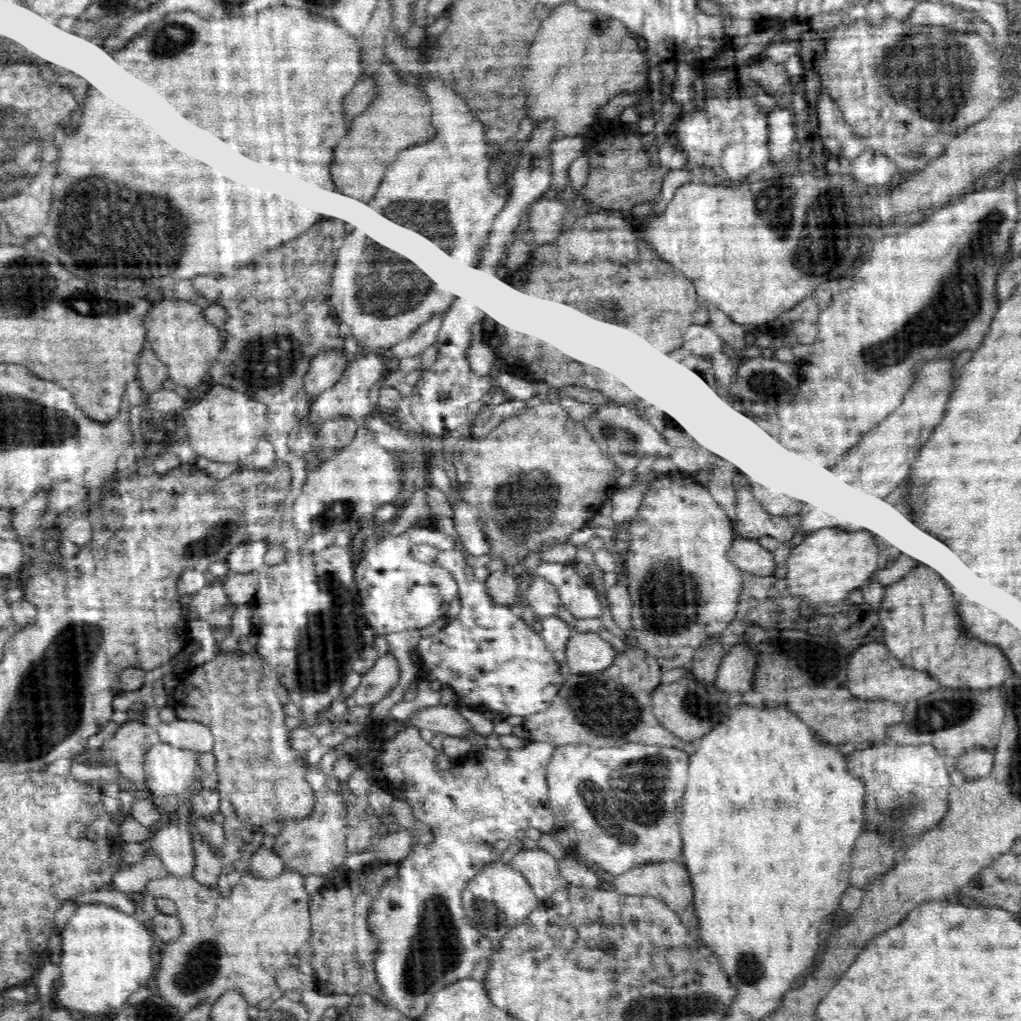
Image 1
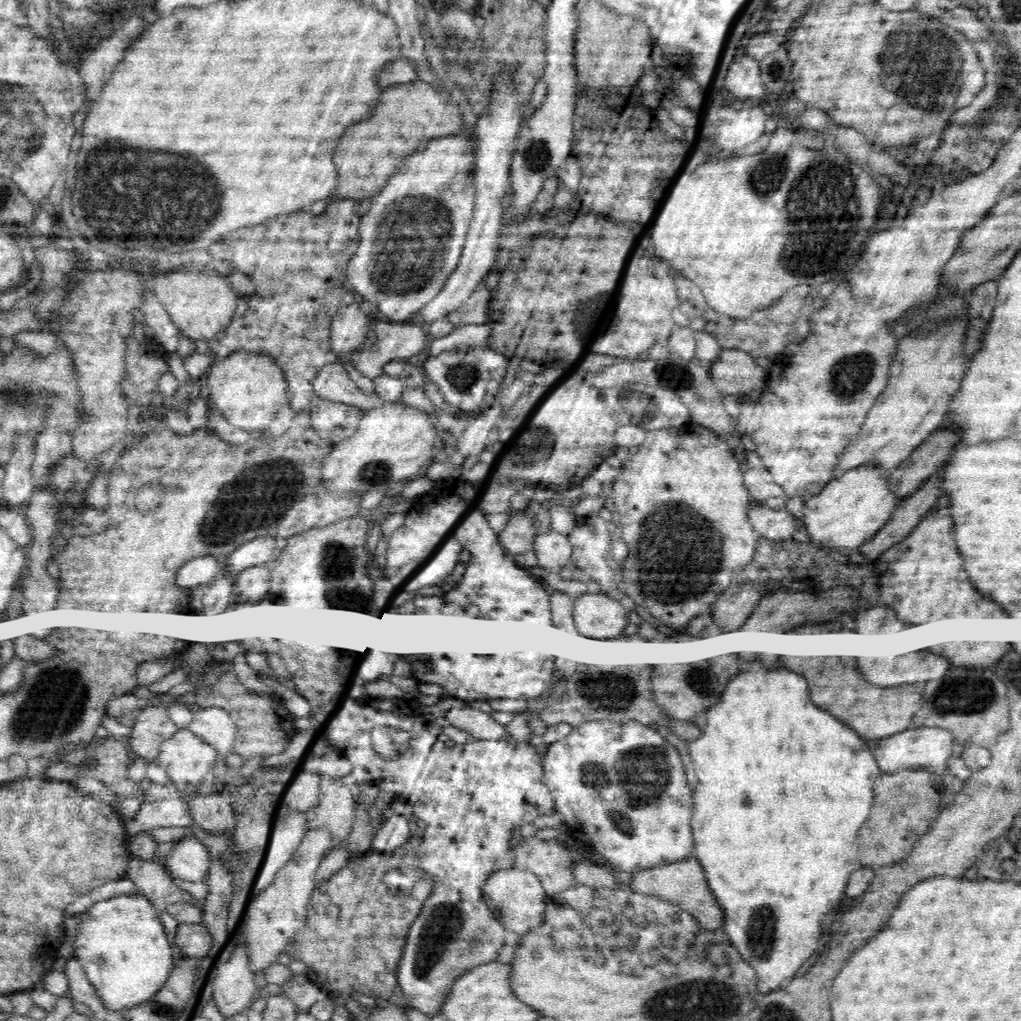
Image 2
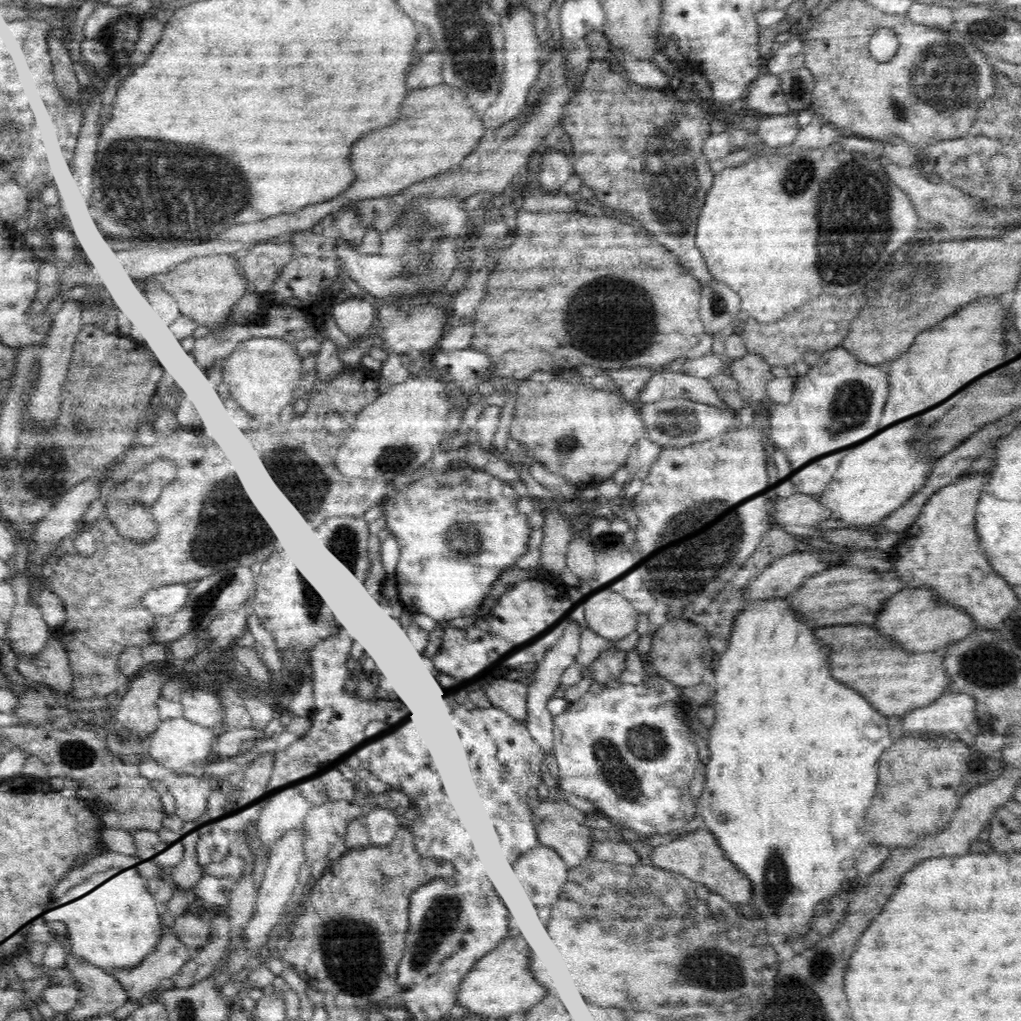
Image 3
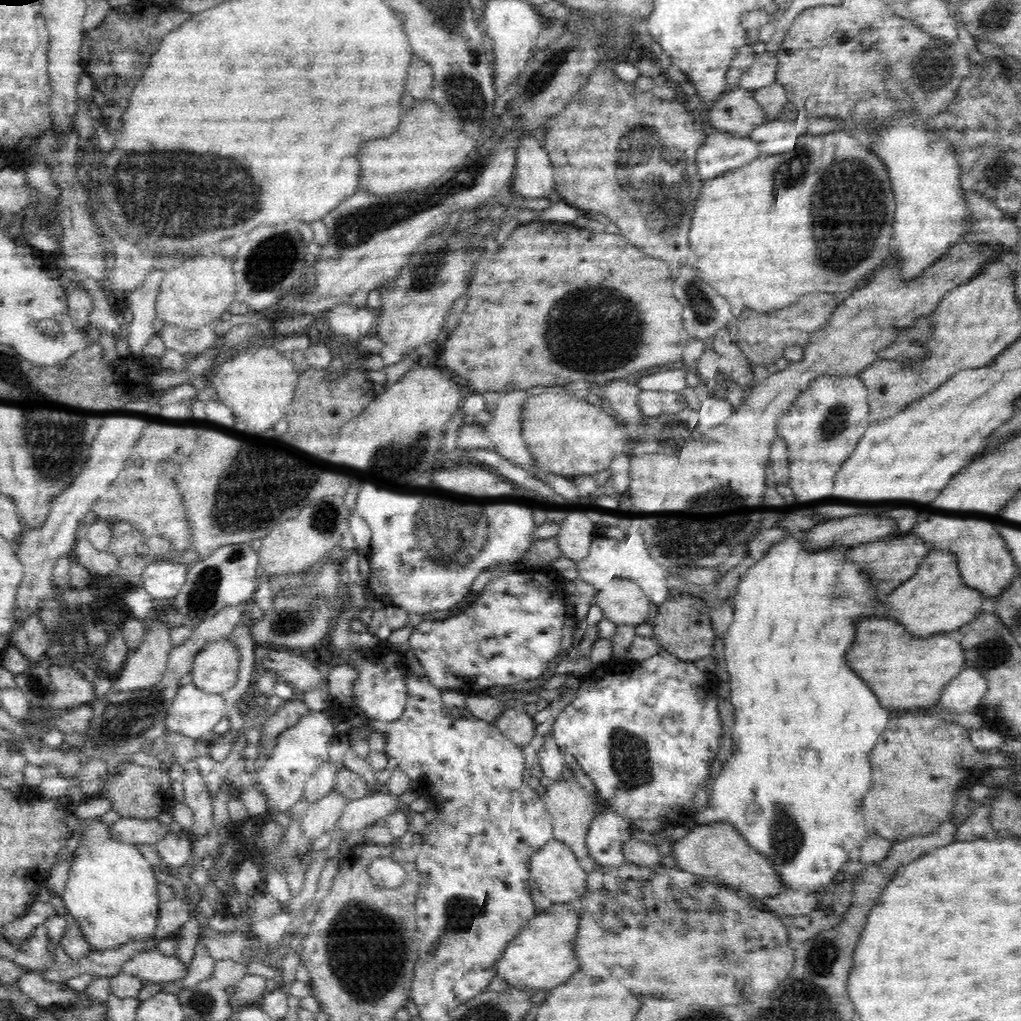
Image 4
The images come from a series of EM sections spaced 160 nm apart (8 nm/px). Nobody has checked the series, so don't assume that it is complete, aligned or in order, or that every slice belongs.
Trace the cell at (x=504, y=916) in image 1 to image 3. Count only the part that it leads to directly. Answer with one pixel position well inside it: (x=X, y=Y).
(x=541, y=874)

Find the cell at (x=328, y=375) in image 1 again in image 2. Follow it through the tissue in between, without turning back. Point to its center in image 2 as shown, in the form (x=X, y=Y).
(x=350, y=328)

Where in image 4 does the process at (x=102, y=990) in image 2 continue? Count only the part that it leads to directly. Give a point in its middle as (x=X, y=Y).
(x=112, y=892)

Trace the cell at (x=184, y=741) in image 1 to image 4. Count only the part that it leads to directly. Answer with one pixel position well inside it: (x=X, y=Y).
(x=215, y=669)

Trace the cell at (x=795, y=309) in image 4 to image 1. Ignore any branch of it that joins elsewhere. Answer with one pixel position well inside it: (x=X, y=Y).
(x=798, y=328)

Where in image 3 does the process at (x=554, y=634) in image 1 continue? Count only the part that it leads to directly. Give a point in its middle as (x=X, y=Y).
(x=546, y=676)

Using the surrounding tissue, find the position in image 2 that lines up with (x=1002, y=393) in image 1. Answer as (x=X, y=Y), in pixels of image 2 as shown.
(x=991, y=398)

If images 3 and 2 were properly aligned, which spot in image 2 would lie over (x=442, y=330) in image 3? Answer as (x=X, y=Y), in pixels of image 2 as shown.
(x=443, y=326)

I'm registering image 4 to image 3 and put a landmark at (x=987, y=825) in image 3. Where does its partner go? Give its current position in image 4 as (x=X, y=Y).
(x=983, y=820)

